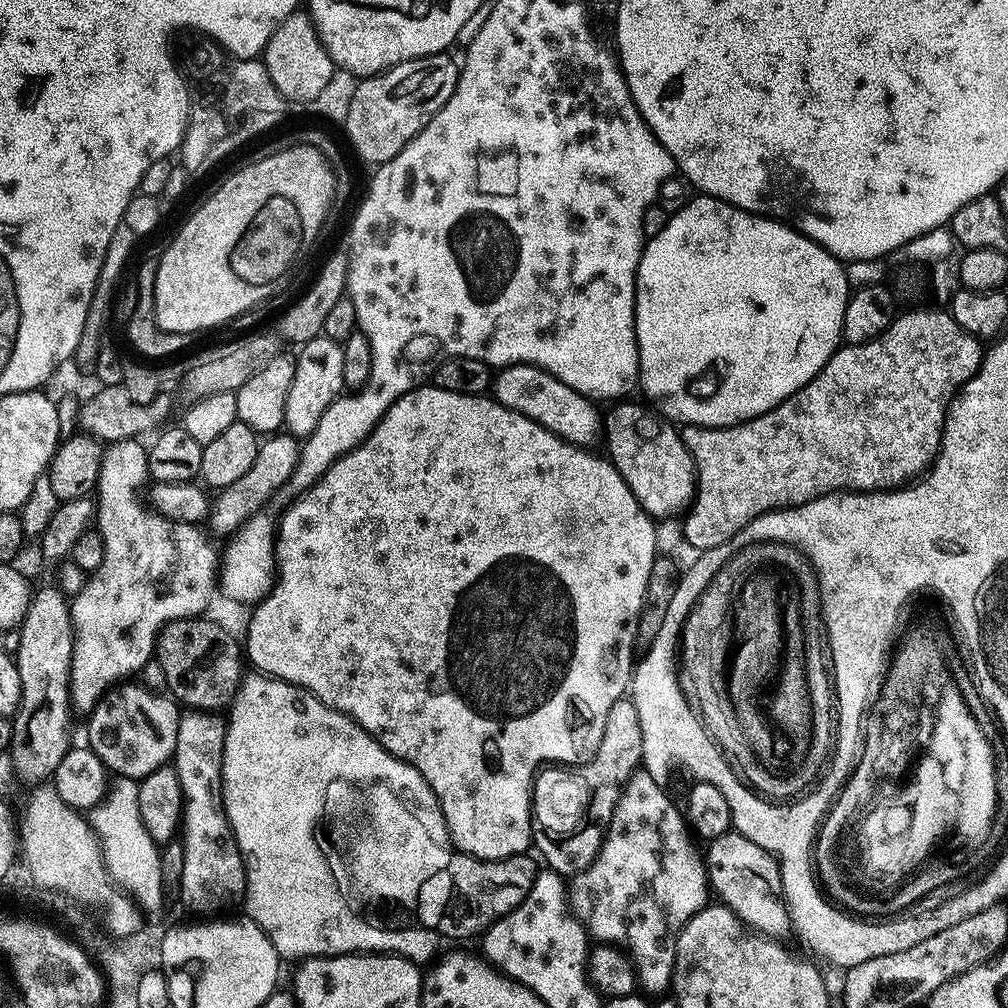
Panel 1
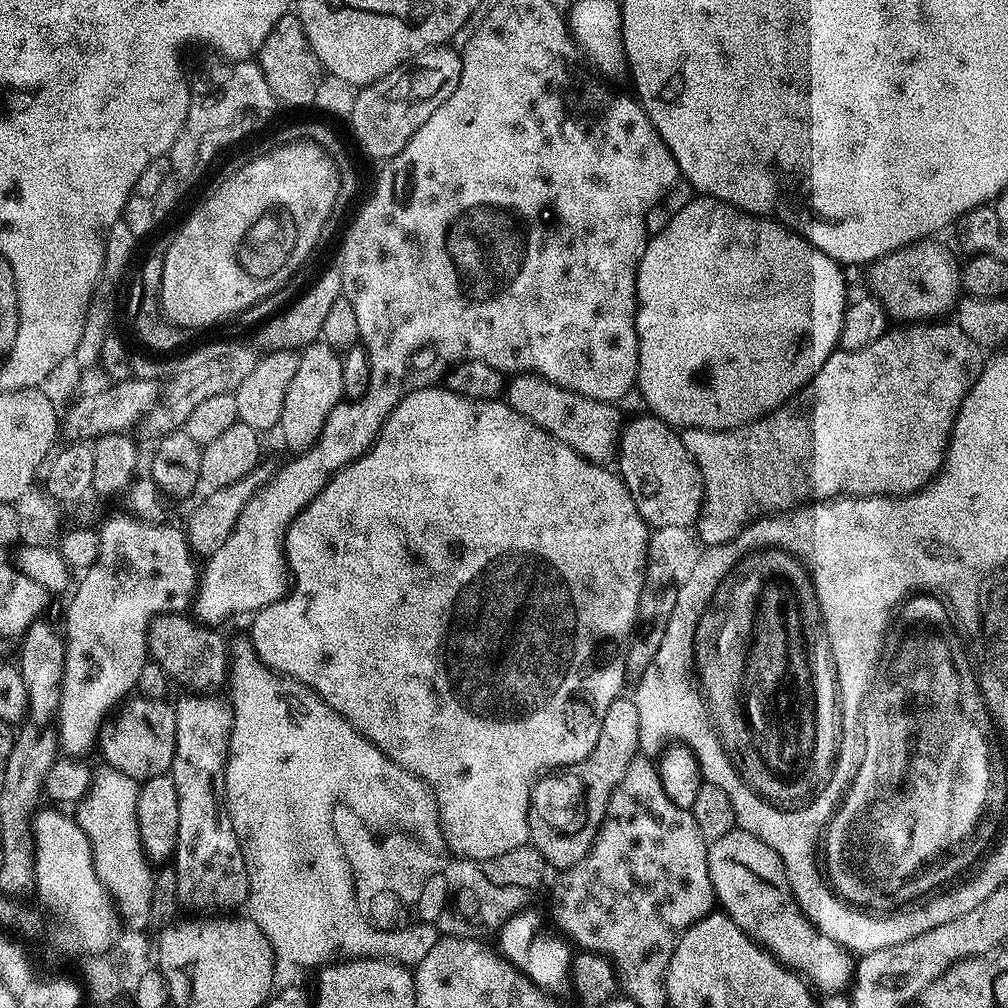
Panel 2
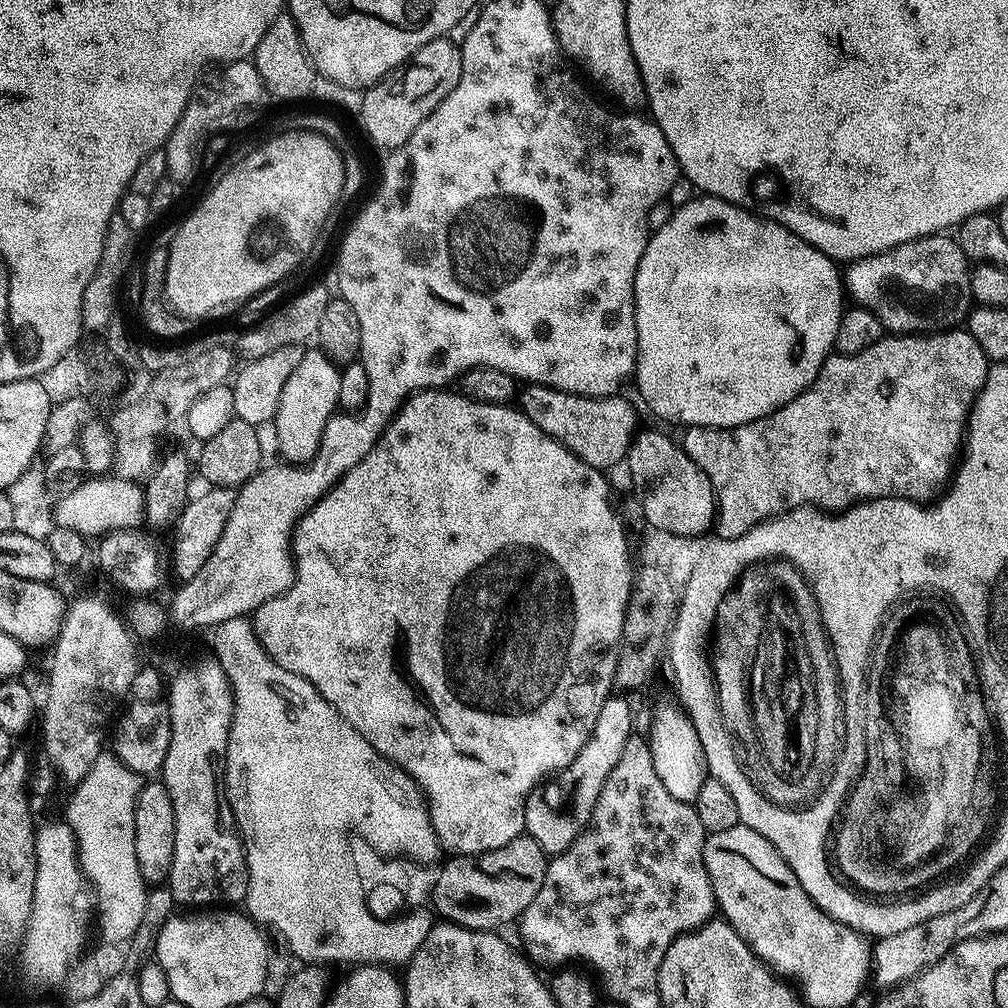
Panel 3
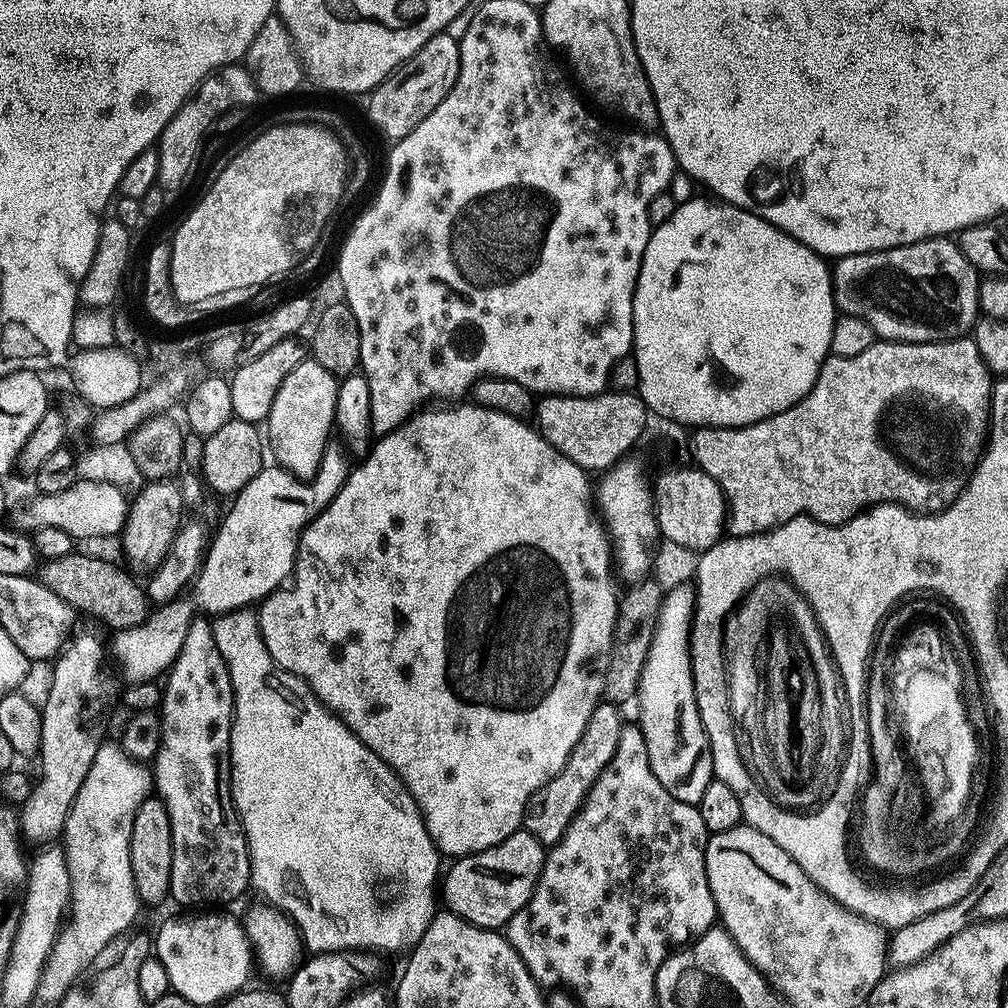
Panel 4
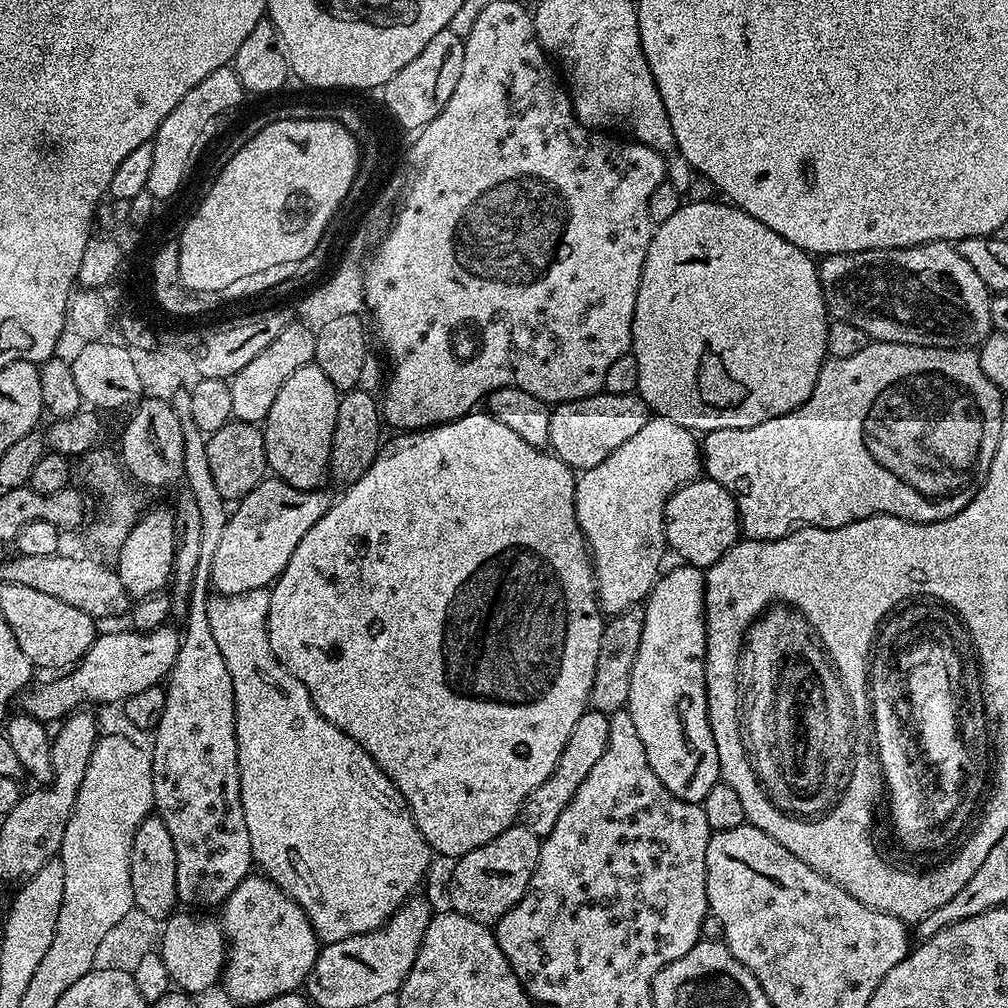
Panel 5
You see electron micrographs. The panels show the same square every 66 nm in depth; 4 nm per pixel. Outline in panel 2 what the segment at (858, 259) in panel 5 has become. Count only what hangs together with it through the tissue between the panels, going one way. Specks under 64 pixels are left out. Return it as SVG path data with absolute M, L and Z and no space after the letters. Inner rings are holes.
M917 242L900 248L897 252L888 252L885 256L879 256L867 265L868 288L871 299L884 308L893 321L903 322L905 325L921 322L936 322L949 312L957 311L962 299L962 264L952 257L952 252L944 244L932 244L936 242Z

